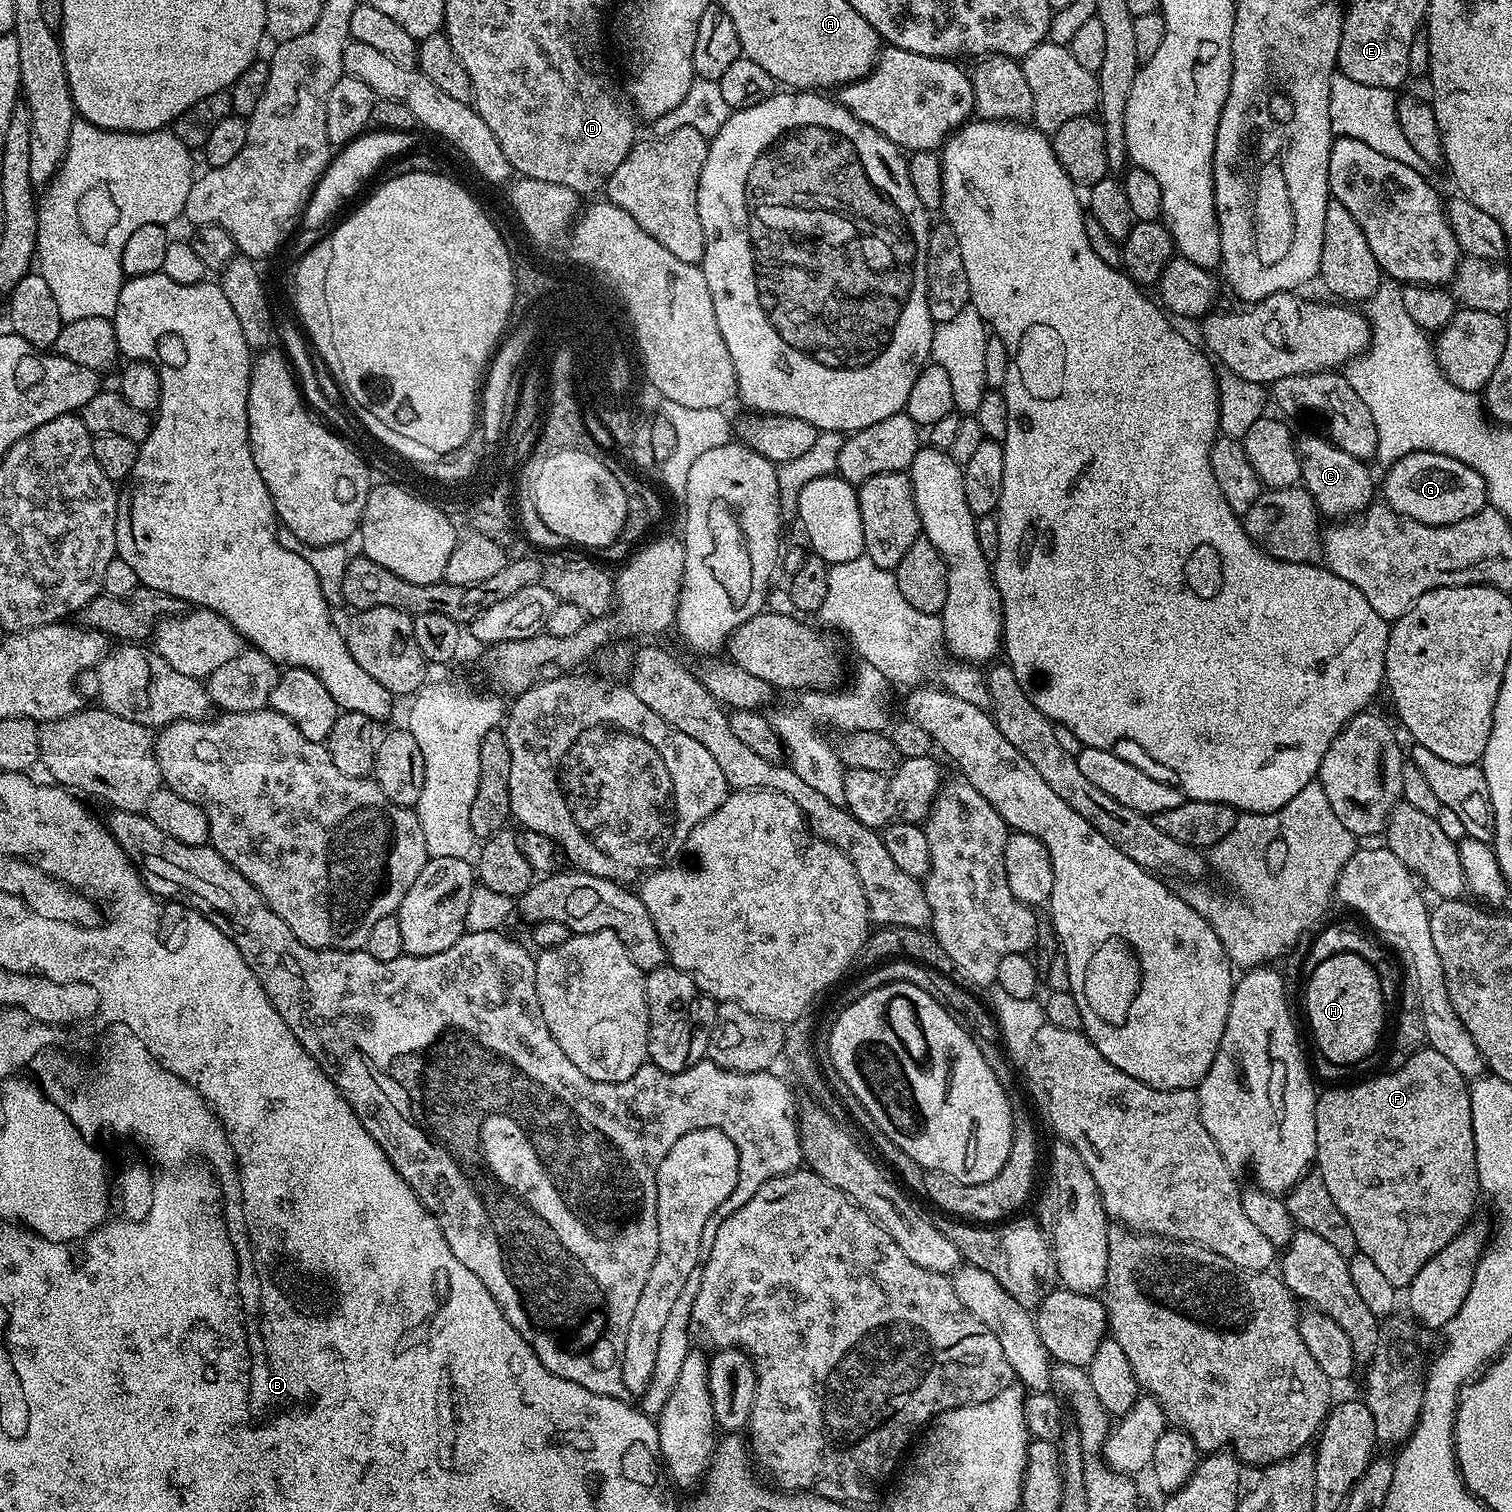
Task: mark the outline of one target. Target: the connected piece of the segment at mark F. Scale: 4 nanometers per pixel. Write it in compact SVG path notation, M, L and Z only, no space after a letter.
M1425 1046L1414 1053L1401 1069L1384 1070L1381 1076L1373 1080L1364 1080L1361 1084L1348 1084L1345 1088L1328 1088L1316 1097L1316 1159L1315 1171L1322 1174L1322 1182L1326 1182L1326 1190L1330 1190L1330 1198L1334 1198L1334 1206L1342 1210L1346 1222L1350 1222L1350 1230L1354 1230L1356 1247L1359 1255L1370 1258L1378 1266L1379 1272L1397 1290L1407 1289L1414 1282L1418 1270L1452 1241L1463 1228L1469 1227L1472 1211L1476 1208L1476 1196L1480 1192L1478 1170L1476 1169L1476 1151L1474 1150L1474 1126L1470 1118L1470 1084L1446 1057L1438 1054L1438 1050Z

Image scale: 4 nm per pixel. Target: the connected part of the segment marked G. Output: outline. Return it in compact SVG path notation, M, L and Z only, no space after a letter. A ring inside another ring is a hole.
M1406 454L1406 458L1398 458L1398 462L1387 465L1385 472L1388 473L1384 476L1383 503L1407 520L1430 526L1446 526L1478 514L1488 504L1488 491L1486 482L1482 482L1482 474L1442 454Z

